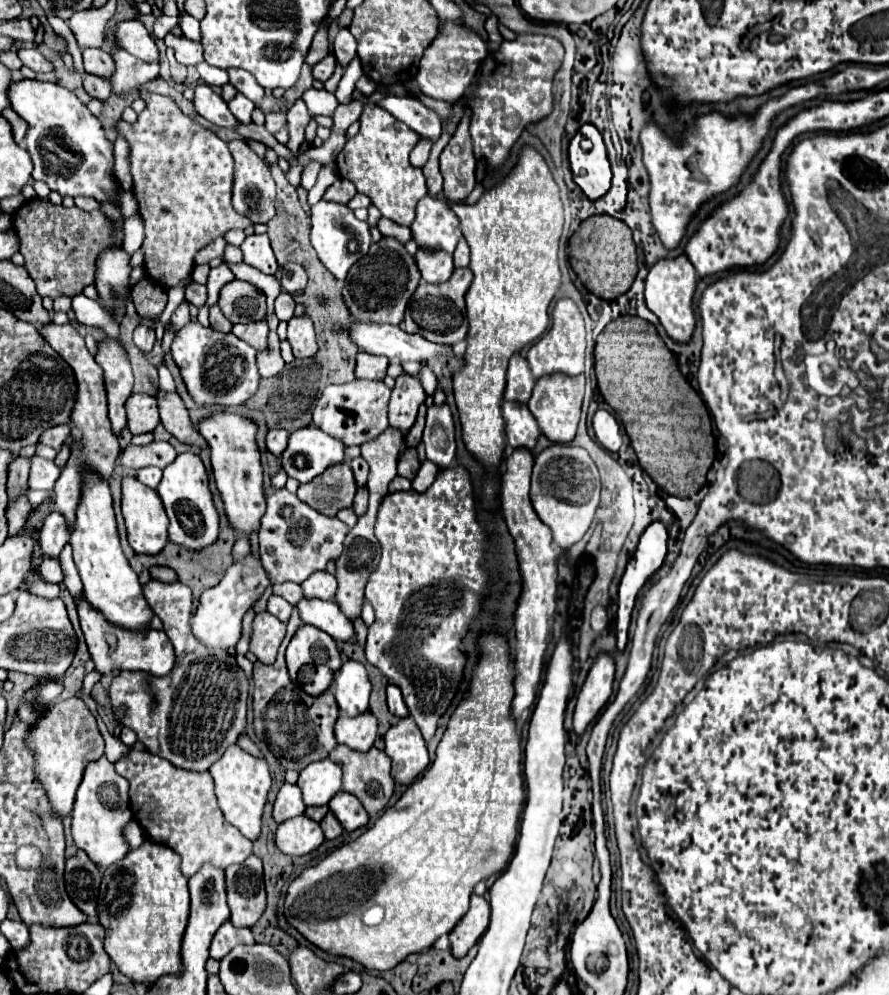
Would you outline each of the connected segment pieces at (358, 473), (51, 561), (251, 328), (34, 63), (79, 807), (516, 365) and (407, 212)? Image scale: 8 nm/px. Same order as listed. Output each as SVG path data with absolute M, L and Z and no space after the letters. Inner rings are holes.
M354 458L350 462L350 468L352 468L354 476L356 476L358 486L364 486L366 484L366 476L368 476L368 464L366 464L366 460L364 458Z
M46 558L42 560L42 564L38 566L38 576L44 582L62 582L62 570L56 558Z
M266 320L248 322L248 324L234 324L232 332L234 332L240 340L248 342L250 346L254 346L256 352L262 352L262 350L266 350L266 346L268 346L268 340L266 340L266 338L268 338L269 327L268 324L266 324Z
M22 48L22 50L18 50L18 56L20 56L22 64L32 68L34 72L50 72L52 70L52 64L36 48L32 48L32 50Z
M102 756L96 762L90 762L84 770L84 778L82 778L82 784L76 792L76 802L74 802L74 810L72 810L72 838L74 838L74 844L78 848L82 848L94 864L106 868L106 866L122 860L128 852L128 844L122 838L122 828L128 824L130 818L132 818L132 810L130 810L130 800L128 800L128 782L126 782L126 778L122 778L114 770L114 764L108 762L106 756Z
M514 354L508 364L508 374L506 374L506 390L504 390L504 400L514 400L514 402L528 402L530 394L534 388L534 378L528 368L528 362L524 356Z
M364 100L360 130L346 142L344 150L336 158L340 178L350 180L360 194L366 194L372 200L384 218L390 218L400 226L412 224L416 202L428 196L422 168L410 164L410 152L418 140L420 136L410 128L400 128L398 120L388 110L370 100Z

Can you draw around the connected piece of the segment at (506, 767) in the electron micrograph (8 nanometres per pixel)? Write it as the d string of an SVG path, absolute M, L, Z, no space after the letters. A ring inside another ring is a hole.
M496 634L484 636L482 658L474 670L466 694L468 700L462 700L454 710L438 744L434 764L408 786L400 800L372 828L304 870L290 884L284 914L312 944L332 954L350 956L370 970L390 970L404 956L430 948L442 934L450 932L466 914L472 888L494 872L504 870L518 836L518 818L526 796L520 776L520 734L510 718L510 702L514 698L510 662L512 650L508 644Z

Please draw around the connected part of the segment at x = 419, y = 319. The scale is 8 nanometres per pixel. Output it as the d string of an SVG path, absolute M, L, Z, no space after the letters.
M456 268L452 278L444 284L420 282L418 290L408 302L404 316L404 330L422 334L426 340L436 344L456 344L464 340L468 334L468 322L464 316L464 308L466 308L464 298L470 284L472 284L472 272L468 268Z

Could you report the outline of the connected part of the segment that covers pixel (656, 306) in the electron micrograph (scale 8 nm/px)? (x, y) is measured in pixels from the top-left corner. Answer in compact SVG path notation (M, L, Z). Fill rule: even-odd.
M686 254L676 258L660 258L646 276L646 306L660 318L666 334L676 342L688 342L694 332L694 312L692 298L696 286L696 270Z

